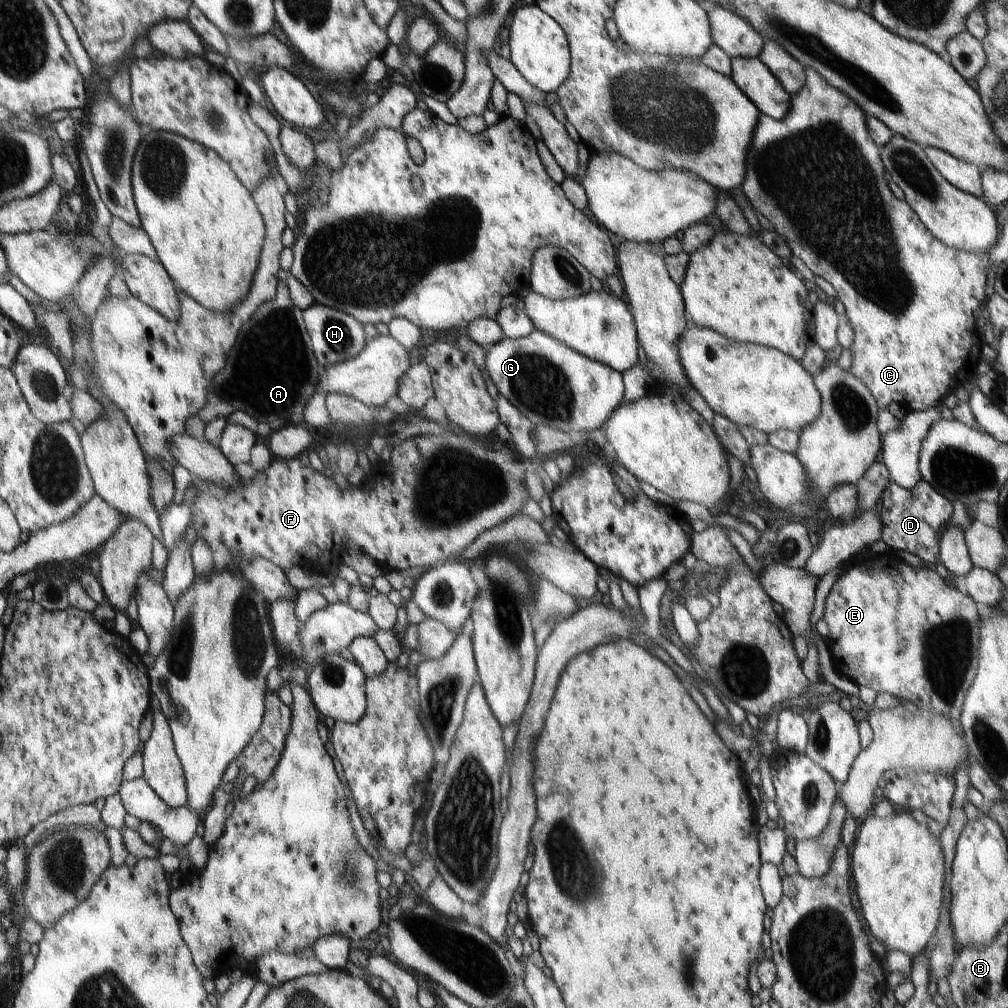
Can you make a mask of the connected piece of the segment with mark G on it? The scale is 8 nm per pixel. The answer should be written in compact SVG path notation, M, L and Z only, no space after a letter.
M533 330L522 338L502 339L500 342L486 345L484 354L486 354L484 358L486 372L496 386L498 394L504 396L535 425L550 426L565 433L574 430L591 432L600 429L608 420L610 413L624 401L625 386L621 372L610 368L607 364L600 364L587 356L582 356L576 350L568 348L566 344L554 340L552 336L539 330Z

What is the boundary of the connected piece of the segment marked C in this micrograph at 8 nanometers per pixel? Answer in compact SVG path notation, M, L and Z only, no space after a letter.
M805 68L805 83L800 92L790 98L789 110L782 120L776 120L766 114L758 116L758 124L752 132L752 144L748 148L746 160L748 172L744 174L744 182L740 184L745 197L753 208L770 220L772 228L798 256L815 276L820 276L832 284L838 300L844 304L846 316L854 331L851 346L852 365L849 369L856 378L860 378L870 390L879 409L887 409L892 403L904 406L906 410L926 410L932 404L942 403L946 397L971 381L977 374L980 362L982 338L976 330L974 310L981 309L987 302L986 275L990 268L989 254L986 252L964 252L956 250L940 242L920 220L919 215L910 208L905 198L899 199L889 187L884 177L885 168L879 155L879 146L871 139L866 126L866 115L854 100L844 96L840 90L832 88L823 76L814 68Z

